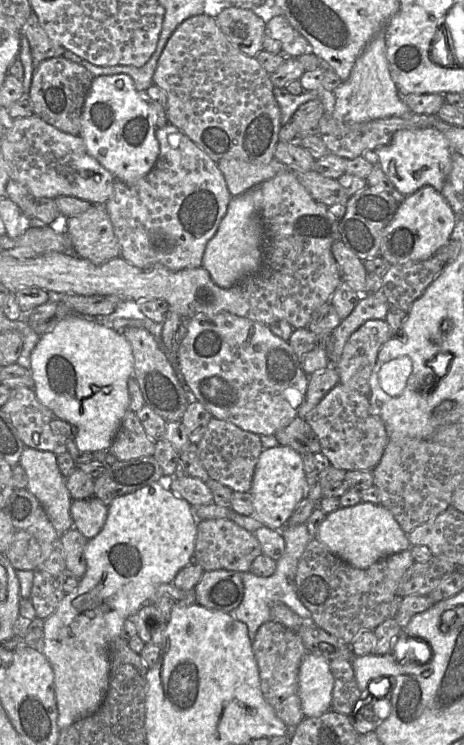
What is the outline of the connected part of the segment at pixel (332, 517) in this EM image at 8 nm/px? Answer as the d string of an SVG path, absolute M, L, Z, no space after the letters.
M362 501L351 507L339 507L327 514L319 526L316 539L333 554L358 569L366 569L387 556L411 548L408 535L387 508Z

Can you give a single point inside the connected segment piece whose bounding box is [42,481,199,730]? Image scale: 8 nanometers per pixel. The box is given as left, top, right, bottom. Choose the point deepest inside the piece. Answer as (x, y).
(149, 535)

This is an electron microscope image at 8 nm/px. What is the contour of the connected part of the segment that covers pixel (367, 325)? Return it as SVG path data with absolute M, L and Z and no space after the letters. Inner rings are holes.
M385 319L368 320L348 339L336 364L339 383L369 397L369 380L382 345L394 334Z

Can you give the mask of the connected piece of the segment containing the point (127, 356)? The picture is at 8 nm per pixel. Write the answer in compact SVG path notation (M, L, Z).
M71 315L61 320L49 332L40 336L40 340L31 353L31 366L30 371L33 378L33 390L38 400L51 409L55 416L61 420L70 423L73 427L73 439L78 450L82 452L97 452L108 451L116 433L121 425L121 422L129 409L129 392L128 381L133 376L134 372L134 359L131 345L121 332L112 329L108 323L101 323L94 320L87 320L94 318L86 315Z

